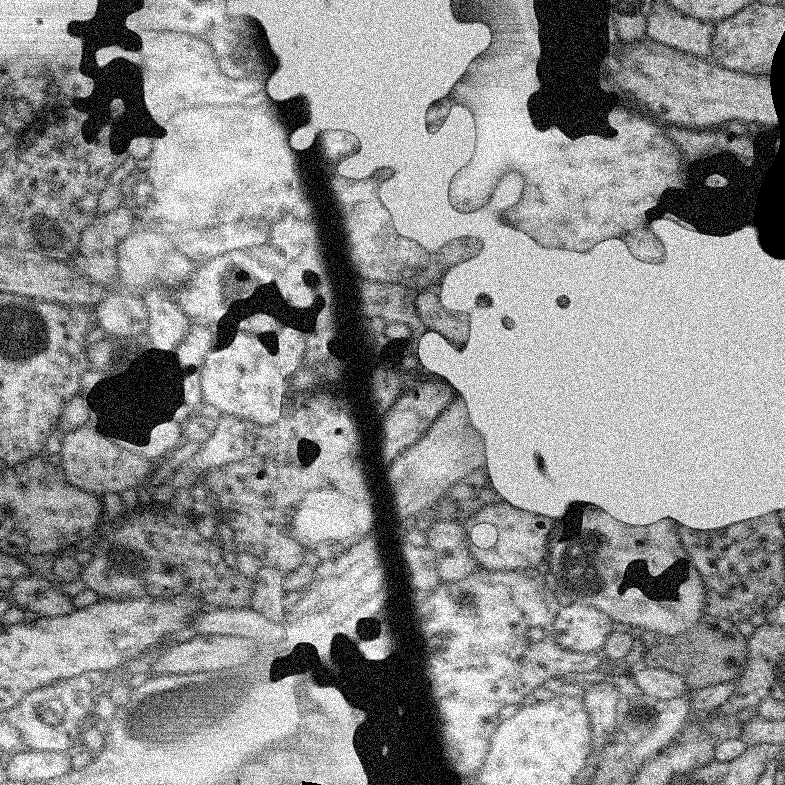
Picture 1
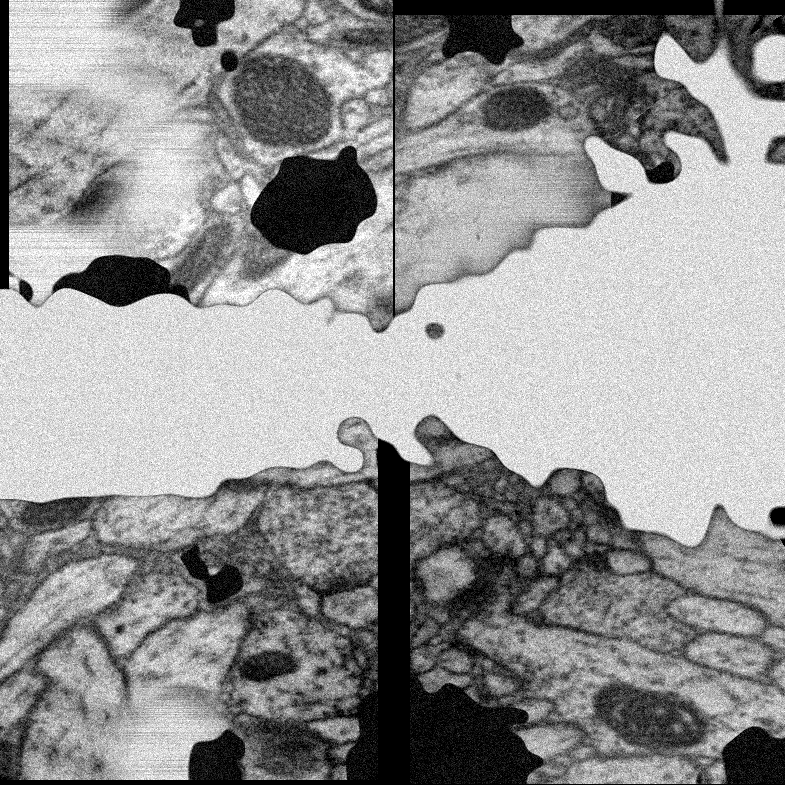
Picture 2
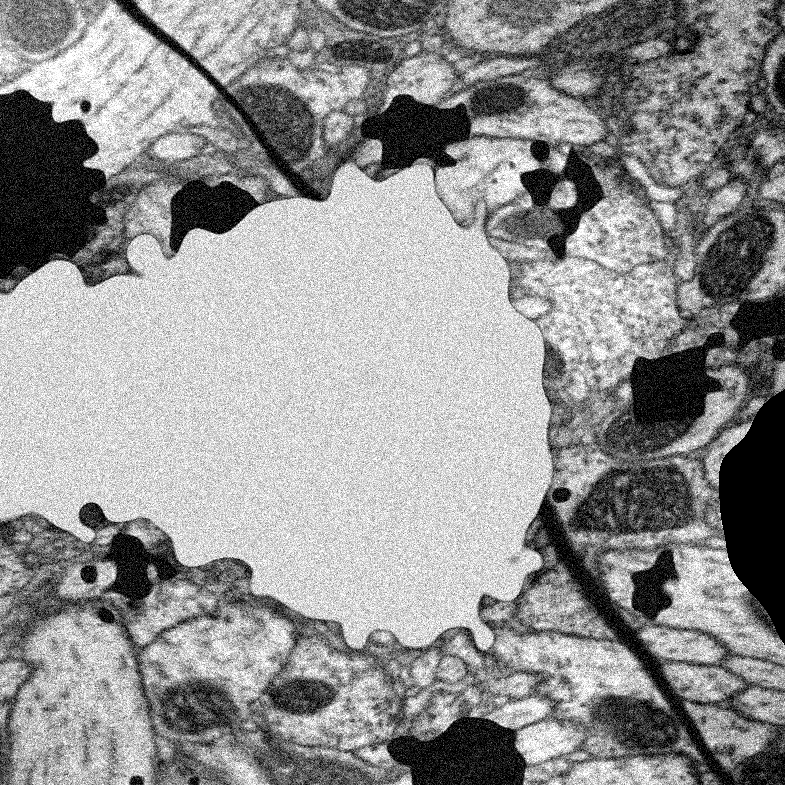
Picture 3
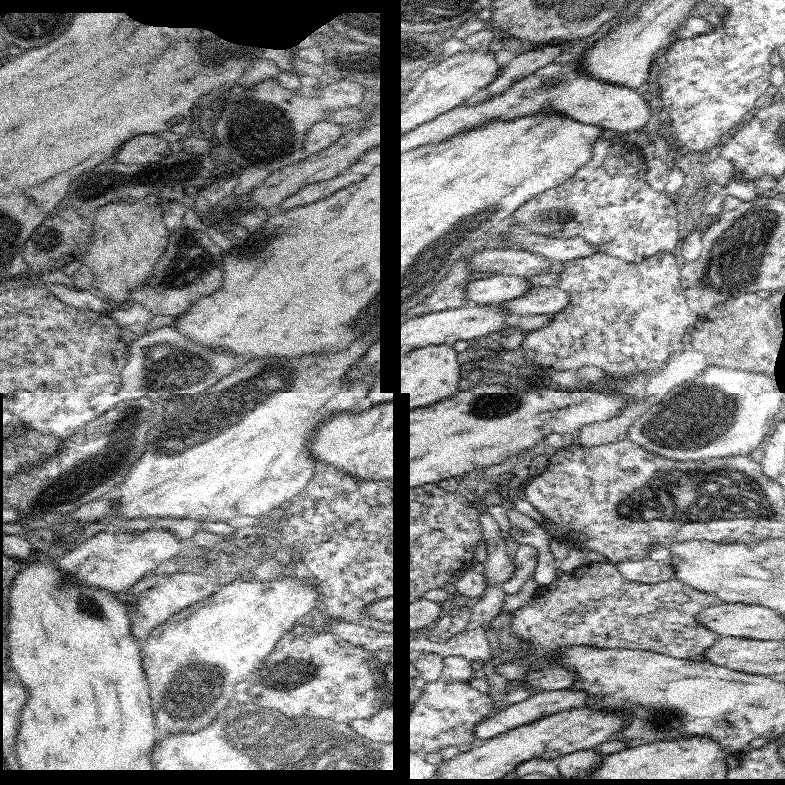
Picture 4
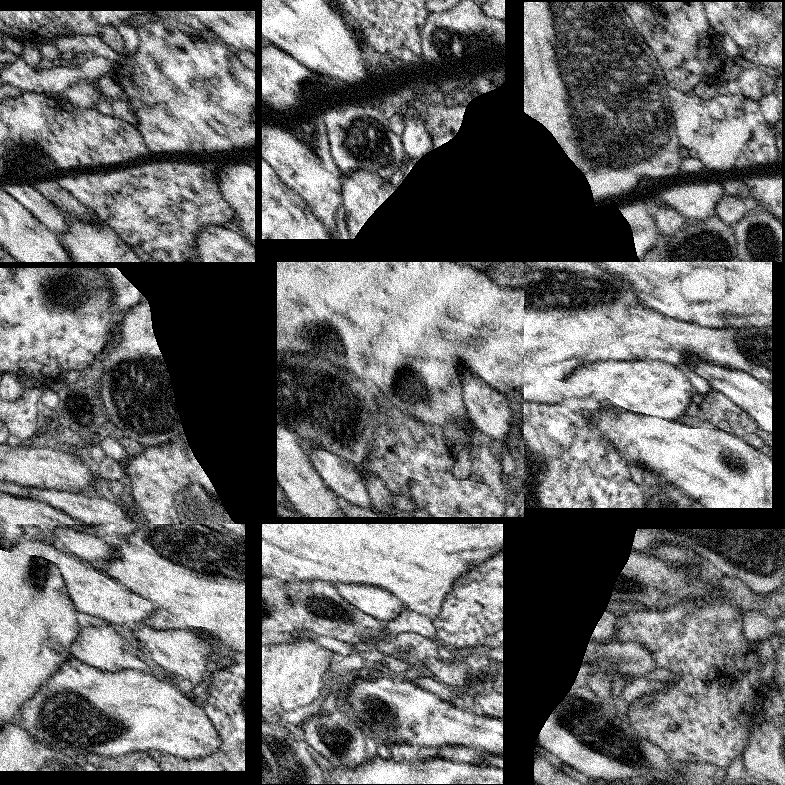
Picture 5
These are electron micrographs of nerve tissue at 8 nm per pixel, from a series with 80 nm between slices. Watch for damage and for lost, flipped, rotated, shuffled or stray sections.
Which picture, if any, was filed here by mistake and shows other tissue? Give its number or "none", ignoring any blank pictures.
1

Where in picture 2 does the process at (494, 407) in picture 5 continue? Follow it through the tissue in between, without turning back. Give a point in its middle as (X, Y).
(524, 118)

